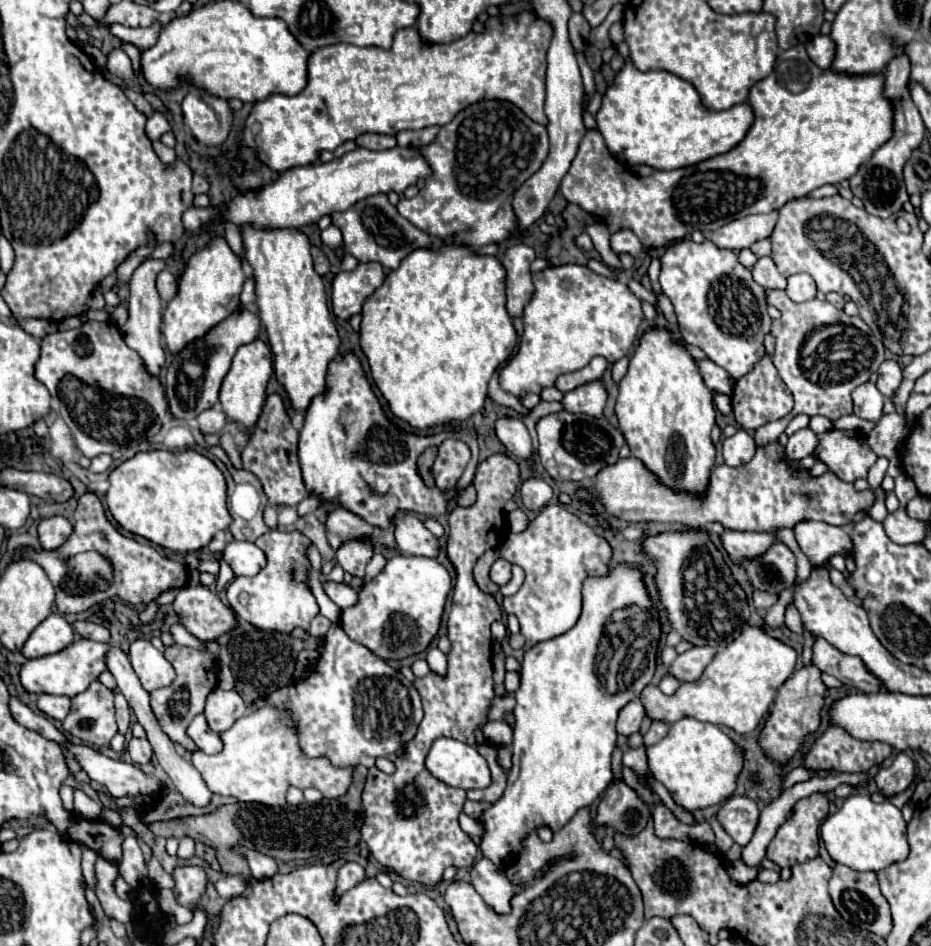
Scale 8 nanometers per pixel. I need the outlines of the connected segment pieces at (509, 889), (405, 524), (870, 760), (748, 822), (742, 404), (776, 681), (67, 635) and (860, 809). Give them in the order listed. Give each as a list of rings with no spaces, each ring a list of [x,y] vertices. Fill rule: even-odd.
[[[481,858],[471,866],[471,884],[499,914],[507,914],[511,910],[509,900],[515,892],[519,892],[519,888],[513,886],[489,858]]]
[[[399,512],[399,514],[395,514],[393,524],[395,524],[397,548],[403,554],[427,556],[427,558],[435,558],[439,554],[437,538],[415,516],[411,516],[407,512]]]
[[[829,726],[809,748],[809,752],[803,758],[803,766],[809,770],[827,770],[827,772],[867,772],[873,764],[879,760],[891,756],[891,746],[883,742],[861,742],[849,736],[839,726]],[[879,744],[881,744],[881,756],[879,756]]]
[[[733,796],[729,802],[721,806],[717,818],[723,824],[723,828],[729,832],[729,836],[739,846],[745,846],[753,838],[759,820],[759,808],[757,802],[747,796]]]
[[[763,356],[751,370],[751,374],[745,374],[743,378],[739,378],[735,382],[735,388],[733,388],[733,396],[731,396],[731,406],[733,406],[733,414],[735,414],[735,420],[745,428],[745,430],[757,430],[759,426],[771,422],[771,420],[777,420],[777,418],[783,418],[785,414],[791,412],[793,408],[793,396],[791,392],[787,390],[785,382],[779,378],[773,362],[771,362],[771,356]]]
[[[747,626],[737,640],[715,654],[713,662],[695,682],[681,682],[673,696],[665,696],[657,686],[649,684],[639,700],[651,720],[673,724],[683,716],[693,716],[701,722],[727,726],[739,734],[753,732],[767,714],[779,686],[793,674],[797,654],[783,642],[767,636],[761,628]]]
[[[61,614],[47,616],[27,638],[21,652],[25,658],[41,658],[61,652],[73,642],[73,628]]]
[[[851,794],[845,798],[845,804],[831,816],[825,818],[821,826],[821,838],[827,852],[839,864],[847,864],[859,872],[879,872],[909,854],[907,844],[907,822],[901,816],[901,810],[889,802],[875,804],[869,794]]]

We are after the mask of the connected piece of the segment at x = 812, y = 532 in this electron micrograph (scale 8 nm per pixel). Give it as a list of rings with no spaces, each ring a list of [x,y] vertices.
[[[809,520],[809,522],[799,522],[793,528],[793,532],[801,550],[813,564],[821,564],[835,554],[841,556],[853,554],[853,542],[847,528]]]

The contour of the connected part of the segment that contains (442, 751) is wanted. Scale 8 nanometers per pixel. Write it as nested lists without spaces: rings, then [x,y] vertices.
[[[453,738],[435,740],[425,758],[425,766],[431,776],[447,786],[471,790],[487,788],[491,784],[489,766],[477,748]]]

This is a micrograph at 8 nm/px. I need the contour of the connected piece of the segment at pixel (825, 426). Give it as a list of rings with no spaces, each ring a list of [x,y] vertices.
[[[813,416],[811,422],[809,422],[809,426],[811,426],[817,434],[823,434],[823,432],[827,432],[827,430],[833,428],[833,422],[831,422],[829,418],[823,418],[823,416]]]

